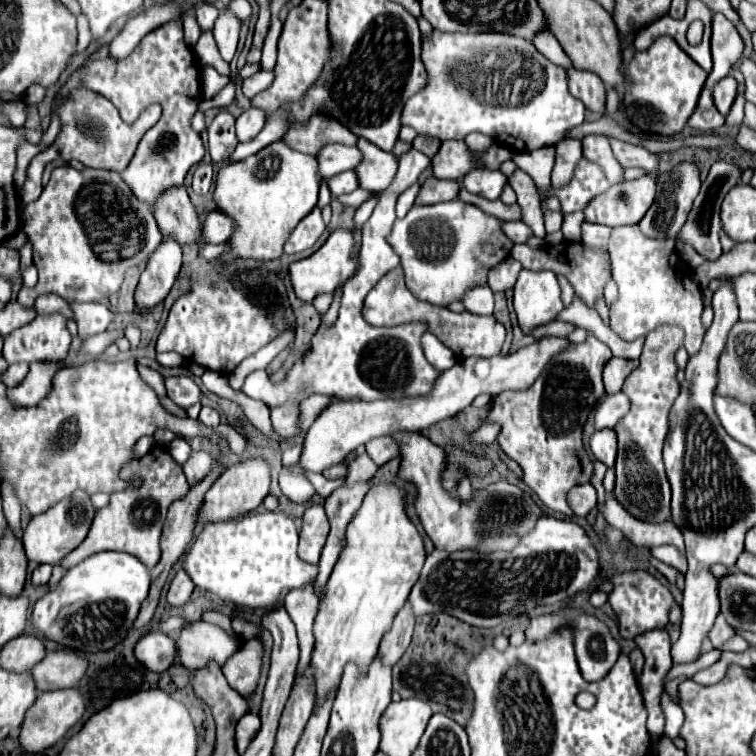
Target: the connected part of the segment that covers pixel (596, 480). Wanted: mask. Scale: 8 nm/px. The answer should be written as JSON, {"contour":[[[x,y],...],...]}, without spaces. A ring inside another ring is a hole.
{"contour":[[[593,461],[593,473],[591,473],[591,485],[597,489],[599,501],[605,499],[605,487],[603,487],[603,475],[605,475],[607,467],[601,465],[600,461]]]}

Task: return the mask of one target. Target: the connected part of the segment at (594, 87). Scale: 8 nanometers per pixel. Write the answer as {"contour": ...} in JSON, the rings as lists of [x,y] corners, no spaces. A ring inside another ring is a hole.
{"contour":[[[567,67],[569,91],[593,113],[605,113],[605,85],[593,71]]]}

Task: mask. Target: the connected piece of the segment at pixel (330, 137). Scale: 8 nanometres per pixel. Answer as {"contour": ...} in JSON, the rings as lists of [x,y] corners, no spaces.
{"contour":[[[321,115],[313,117],[307,123],[307,127],[297,127],[297,125],[291,127],[283,139],[293,149],[307,151],[313,157],[317,157],[319,151],[331,143],[343,143],[343,145],[355,145],[357,143],[357,137],[347,127],[343,127],[335,119],[327,119]]]}

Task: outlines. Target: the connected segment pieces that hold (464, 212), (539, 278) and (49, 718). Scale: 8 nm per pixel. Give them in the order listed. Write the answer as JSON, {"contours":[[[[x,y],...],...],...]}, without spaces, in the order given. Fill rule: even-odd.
{"contours":[[[[459,199],[437,205],[413,205],[403,219],[393,223],[387,241],[393,243],[401,257],[407,287],[417,299],[433,305],[459,301],[469,287],[487,283],[489,269],[501,263],[513,247],[499,219]]],[[[523,269],[515,283],[513,307],[519,327],[525,333],[529,333],[533,327],[555,321],[557,315],[565,309],[555,273]]],[[[77,689],[39,693],[35,705],[25,715],[23,729],[21,729],[21,735],[19,735],[21,747],[25,751],[37,753],[37,751],[43,751],[47,747],[55,745],[83,717],[83,713],[85,713],[85,699]]]]}

